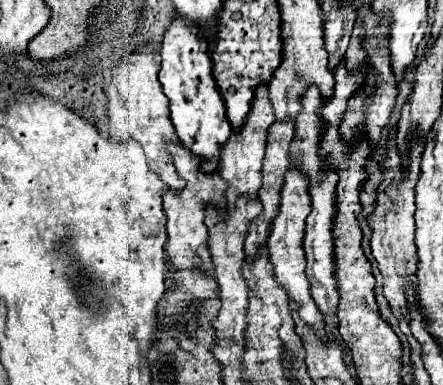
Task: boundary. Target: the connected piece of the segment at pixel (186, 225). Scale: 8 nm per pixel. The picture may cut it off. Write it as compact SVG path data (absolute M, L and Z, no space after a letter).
M168 144L168 150L172 154L172 160L176 164L178 176L184 178L186 186L182 188L180 194L176 194L172 188L168 188L162 196L164 200L164 212L168 216L168 242L166 242L166 256L168 256L168 266L182 270L182 268L202 268L204 272L212 272L212 262L210 262L210 250L208 250L208 228L204 224L206 218L206 206L214 204L218 210L226 206L224 192L228 184L220 180L218 172L206 174L200 170L200 158L186 150L182 144Z

